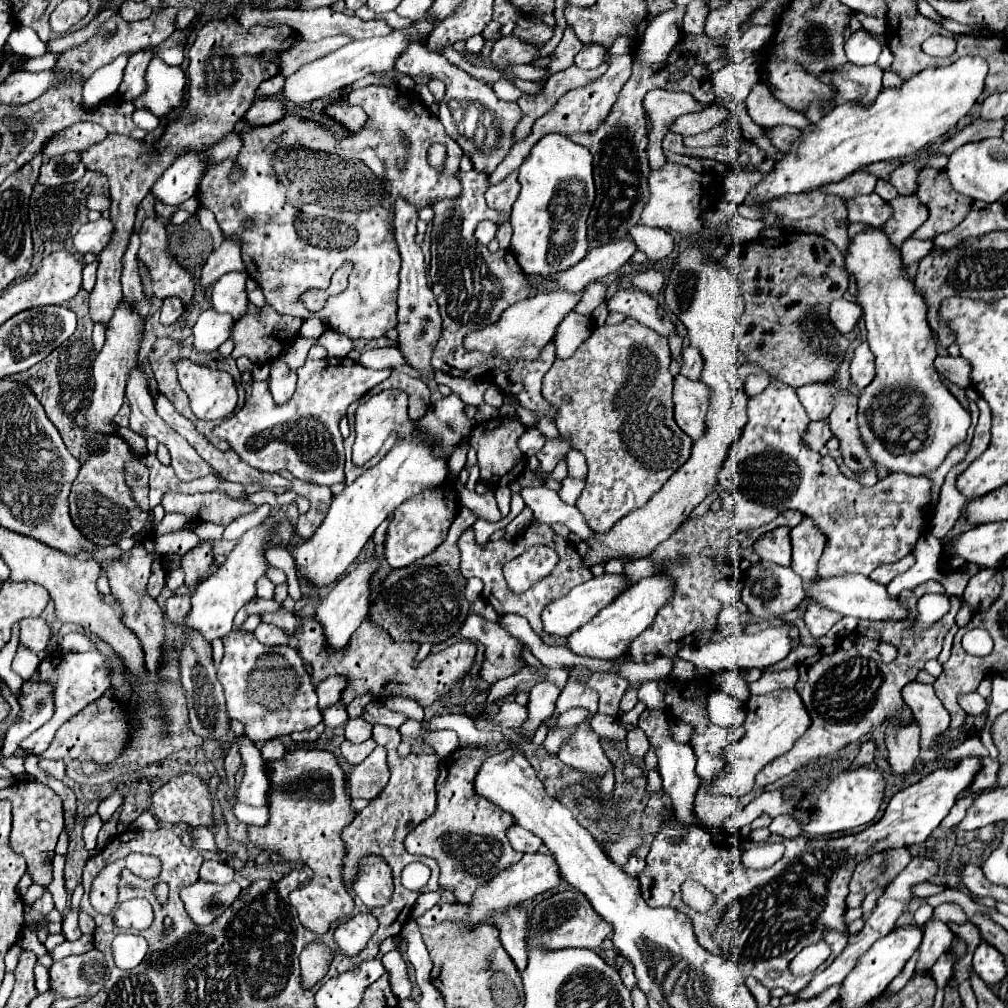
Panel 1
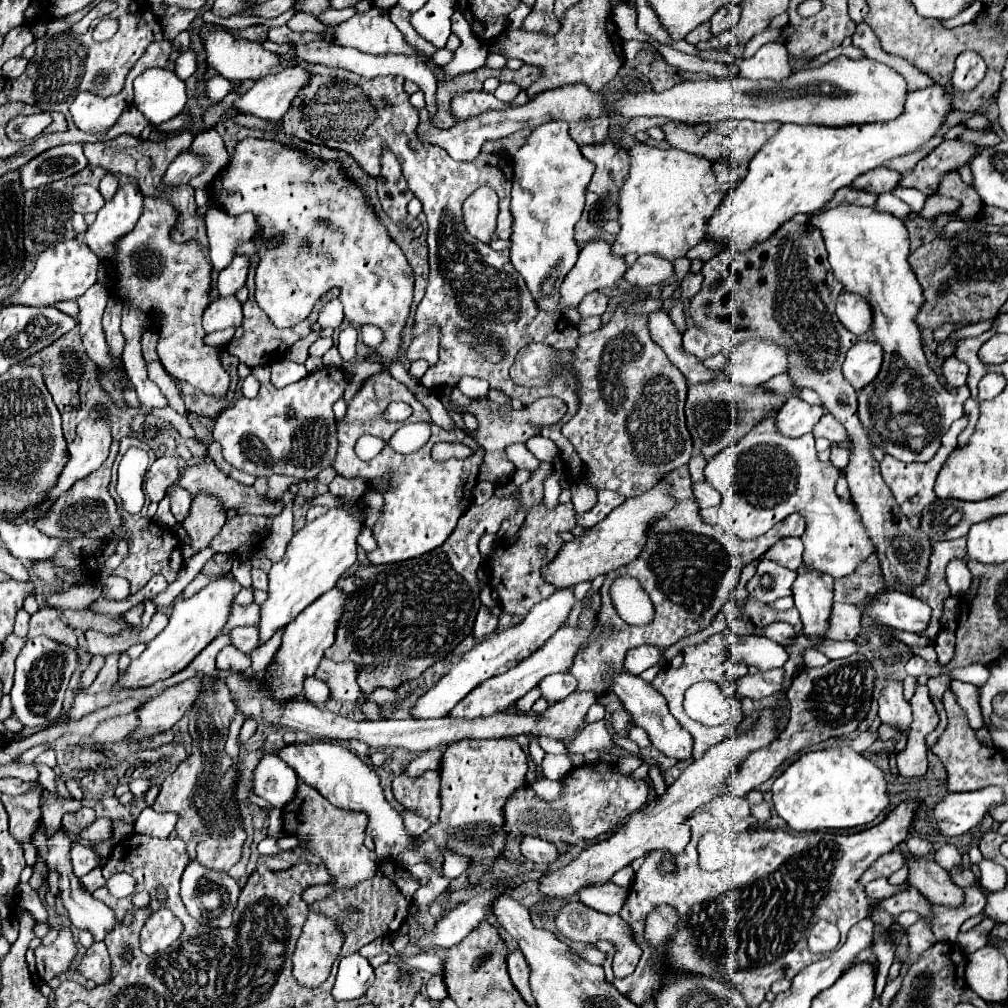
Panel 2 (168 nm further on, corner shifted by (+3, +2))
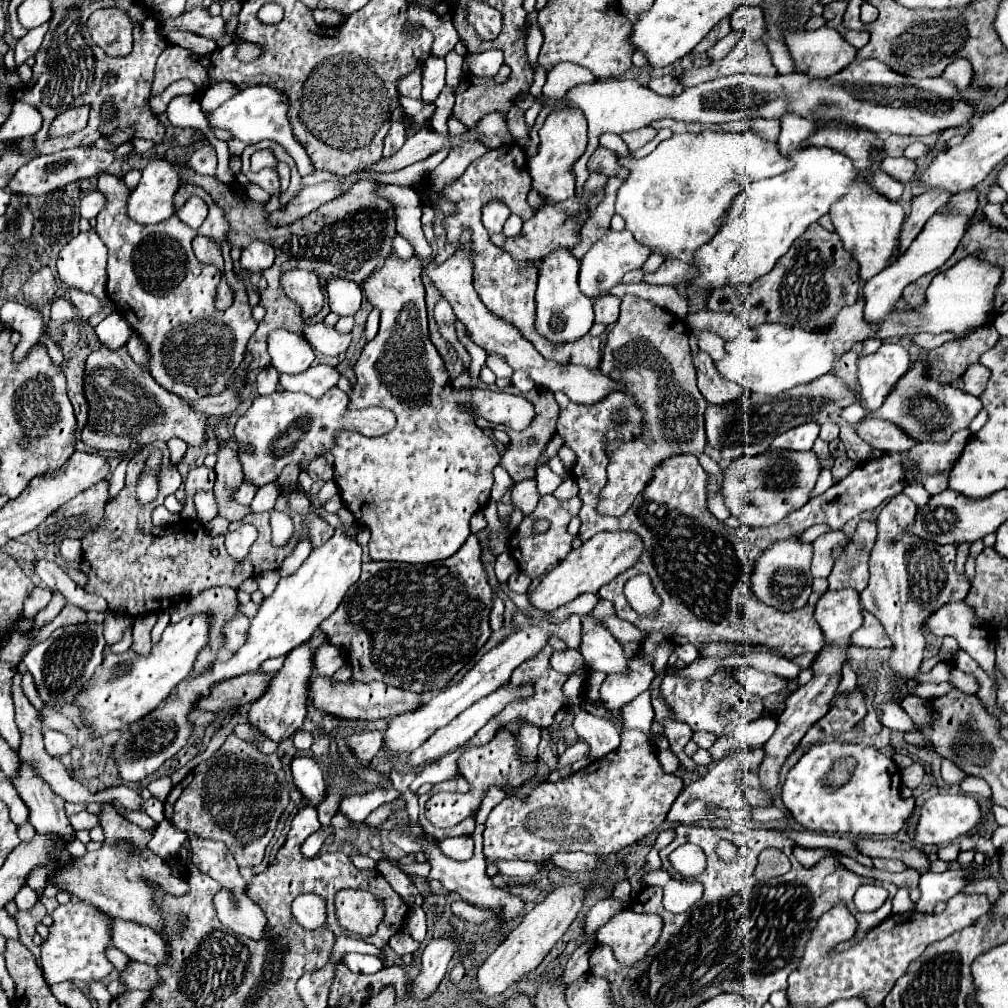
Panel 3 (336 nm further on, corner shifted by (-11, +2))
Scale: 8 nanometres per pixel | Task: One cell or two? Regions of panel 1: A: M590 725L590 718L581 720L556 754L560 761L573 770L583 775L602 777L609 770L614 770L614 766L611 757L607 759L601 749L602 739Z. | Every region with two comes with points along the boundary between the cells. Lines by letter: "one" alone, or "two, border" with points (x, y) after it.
A: one

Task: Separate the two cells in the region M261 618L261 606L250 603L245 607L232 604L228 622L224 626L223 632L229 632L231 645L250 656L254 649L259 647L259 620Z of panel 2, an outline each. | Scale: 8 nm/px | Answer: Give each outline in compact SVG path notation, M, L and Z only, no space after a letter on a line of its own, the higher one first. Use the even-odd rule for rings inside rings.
M250 603L245 607L232 604L232 610L229 613L228 622L226 622L223 632L230 632L231 629L240 626L258 626L260 618L261 606L256 603Z
M240 626L231 629L231 645L250 656L259 647L259 628L257 626Z

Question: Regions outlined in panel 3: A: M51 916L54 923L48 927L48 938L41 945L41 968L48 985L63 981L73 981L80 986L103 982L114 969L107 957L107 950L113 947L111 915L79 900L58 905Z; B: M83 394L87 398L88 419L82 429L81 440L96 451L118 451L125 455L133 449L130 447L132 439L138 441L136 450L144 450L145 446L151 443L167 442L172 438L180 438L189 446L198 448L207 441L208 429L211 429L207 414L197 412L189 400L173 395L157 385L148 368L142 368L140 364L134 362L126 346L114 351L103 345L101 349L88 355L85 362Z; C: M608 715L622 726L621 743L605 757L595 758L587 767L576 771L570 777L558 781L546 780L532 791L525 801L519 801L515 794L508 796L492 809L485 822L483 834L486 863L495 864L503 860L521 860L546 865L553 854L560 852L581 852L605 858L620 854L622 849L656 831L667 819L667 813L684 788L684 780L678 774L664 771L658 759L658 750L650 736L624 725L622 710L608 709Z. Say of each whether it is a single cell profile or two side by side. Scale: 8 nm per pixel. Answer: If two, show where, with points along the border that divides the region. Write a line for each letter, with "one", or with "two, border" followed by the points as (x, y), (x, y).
A: one
B: one
C: one

